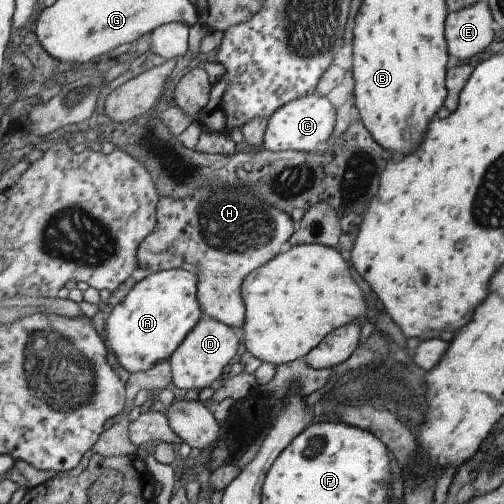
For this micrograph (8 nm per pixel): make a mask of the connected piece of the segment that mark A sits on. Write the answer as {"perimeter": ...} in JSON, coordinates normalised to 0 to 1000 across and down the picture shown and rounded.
{"perimeter":[[[339,534],[315,538],[276,560],[250,595],[226,611],[210,641],[212,677],[220,698],[262,740],[298,736],[323,716],[339,716],[343,704],[367,683],[369,671],[409,631],[407,611],[395,593],[395,546],[381,534]]]}

